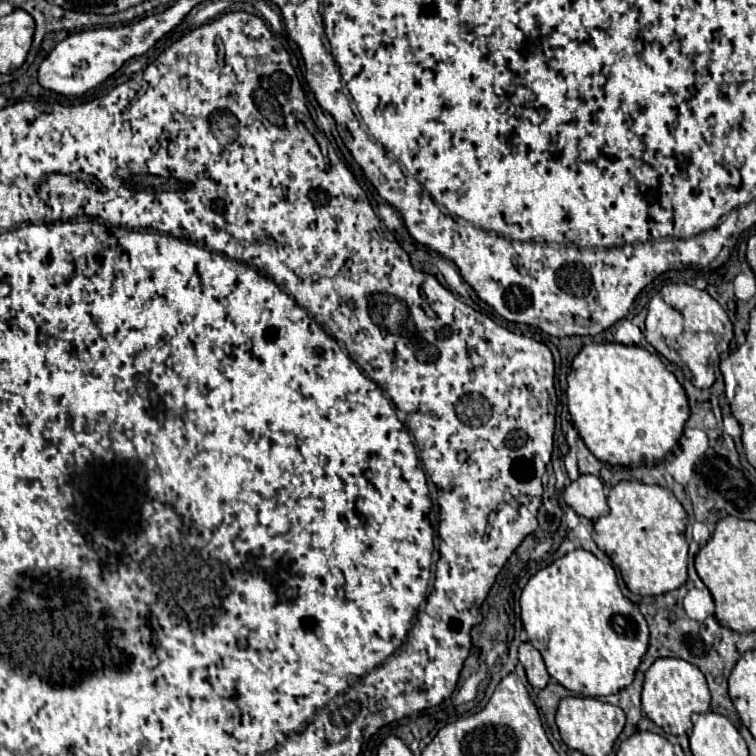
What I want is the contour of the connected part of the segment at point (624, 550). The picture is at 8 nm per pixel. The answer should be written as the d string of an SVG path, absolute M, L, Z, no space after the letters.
M619 481L609 491L607 503L611 513L595 521L593 539L619 567L627 589L643 597L655 597L681 587L687 581L687 513L673 491L661 485Z

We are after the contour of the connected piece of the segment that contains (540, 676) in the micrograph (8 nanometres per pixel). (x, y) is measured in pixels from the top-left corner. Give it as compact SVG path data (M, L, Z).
M521 643L521 645L519 645L519 661L521 661L521 665L525 667L527 681L529 681L533 687L543 689L543 687L549 683L549 673L547 673L547 669L545 669L543 657L541 657L541 653L539 653L531 643Z

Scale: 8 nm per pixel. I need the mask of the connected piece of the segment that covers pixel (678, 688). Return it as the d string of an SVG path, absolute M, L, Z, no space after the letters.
M657 659L645 673L641 709L667 735L685 735L691 731L691 713L707 713L711 695L699 667L683 659Z

